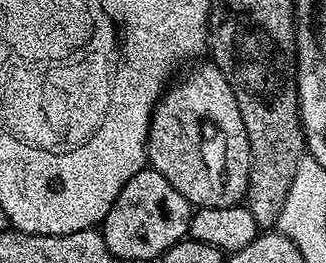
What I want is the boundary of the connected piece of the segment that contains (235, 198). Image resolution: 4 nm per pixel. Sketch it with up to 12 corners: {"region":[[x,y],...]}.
{"region":[[194,64],[162,92],[147,161],[190,206],[246,200],[230,78]]}

